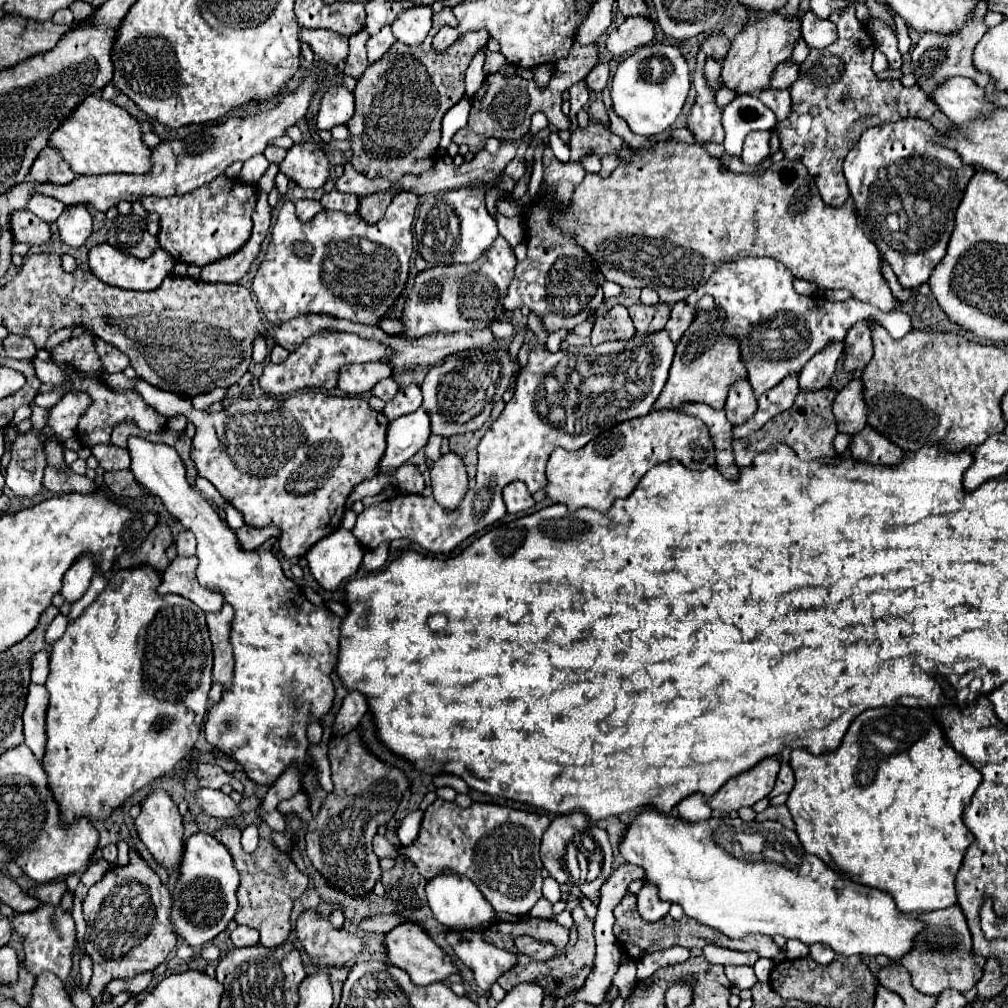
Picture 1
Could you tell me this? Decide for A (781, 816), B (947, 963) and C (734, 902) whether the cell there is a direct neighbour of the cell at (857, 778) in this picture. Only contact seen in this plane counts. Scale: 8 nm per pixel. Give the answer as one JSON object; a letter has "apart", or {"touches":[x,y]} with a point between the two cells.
{"A":{"touches":[791,816]},"B":{"touches":[936,909]},"C":{"touches":[890,895]}}

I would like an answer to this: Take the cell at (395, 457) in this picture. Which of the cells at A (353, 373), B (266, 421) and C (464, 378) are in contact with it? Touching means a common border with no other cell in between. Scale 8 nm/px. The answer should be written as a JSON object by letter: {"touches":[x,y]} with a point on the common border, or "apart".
{"A":"apart","B":{"touches":[385,448]},"C":{"touches":[428,418]}}

